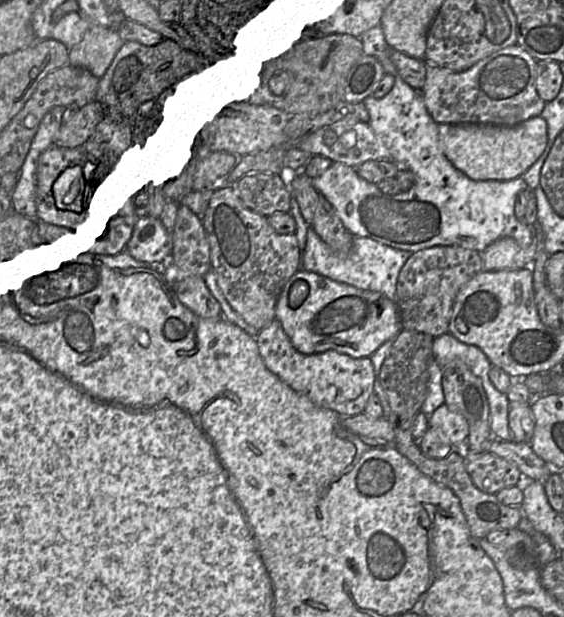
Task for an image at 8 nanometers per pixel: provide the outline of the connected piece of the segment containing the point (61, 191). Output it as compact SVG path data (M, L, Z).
M81 168L67 169L53 186L58 214L66 222L80 223L86 206L85 182Z

